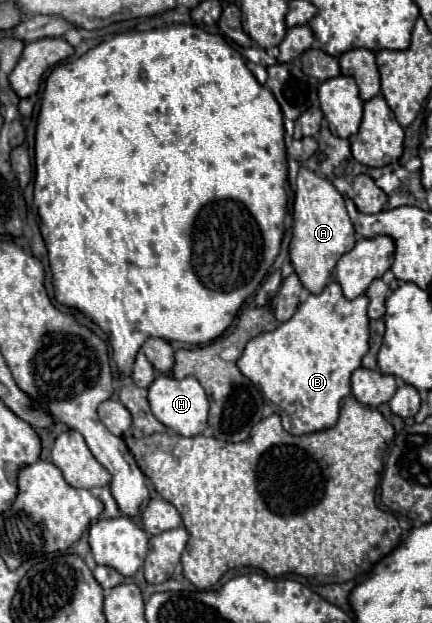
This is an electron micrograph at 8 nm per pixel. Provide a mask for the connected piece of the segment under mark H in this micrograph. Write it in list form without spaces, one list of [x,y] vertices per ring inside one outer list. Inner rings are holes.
[[[159,375],[151,387],[149,387],[149,405],[153,409],[153,415],[169,429],[173,429],[179,435],[195,437],[201,435],[207,429],[207,413],[209,413],[209,401],[195,377],[185,379],[173,379],[171,375]]]

